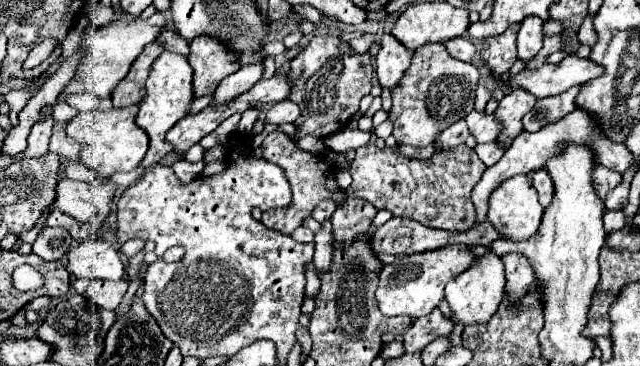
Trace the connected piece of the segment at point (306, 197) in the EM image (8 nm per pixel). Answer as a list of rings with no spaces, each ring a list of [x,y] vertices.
[[[279,130],[271,132],[271,134],[263,140],[263,144],[261,144],[261,152],[263,152],[263,160],[277,164],[277,166],[285,172],[285,176],[287,176],[287,180],[289,180],[289,184],[291,184],[291,192],[293,192],[293,202],[291,202],[291,206],[287,206],[285,210],[283,210],[283,208],[275,208],[275,210],[263,212],[261,222],[263,222],[269,230],[277,230],[277,232],[281,232],[281,234],[293,234],[293,230],[301,226],[303,218],[309,216],[311,210],[313,210],[321,200],[331,198],[331,200],[335,200],[337,204],[343,200],[345,192],[341,192],[341,190],[337,188],[337,182],[335,182],[335,172],[337,172],[337,170],[335,170],[335,166],[333,166],[327,158],[323,158],[323,156],[313,156],[313,154],[309,154],[309,152],[303,152],[303,150],[297,148],[297,144],[295,144],[289,136],[285,136],[283,132],[279,132]]]

